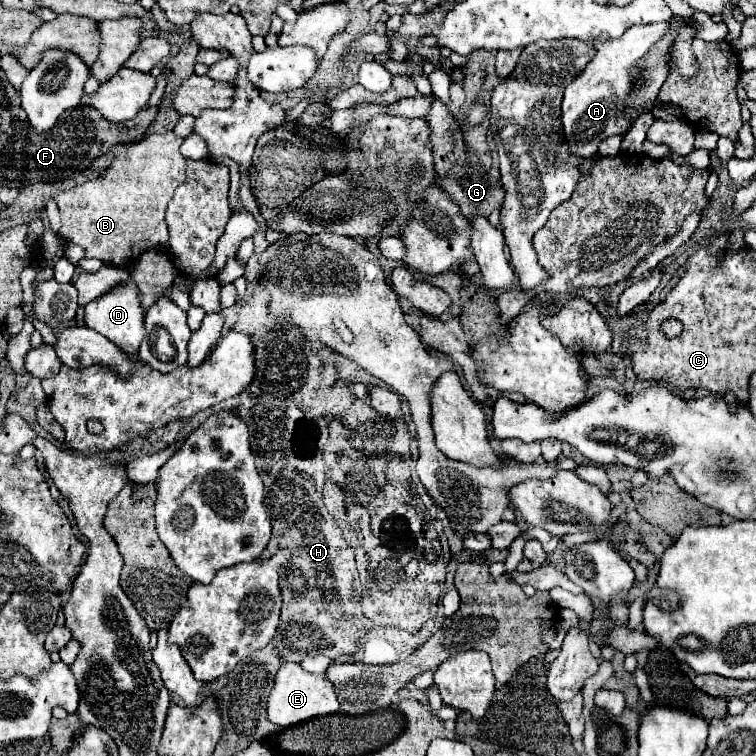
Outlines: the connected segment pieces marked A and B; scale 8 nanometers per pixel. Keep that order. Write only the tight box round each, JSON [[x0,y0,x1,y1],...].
[[562,22,670,158],[54,132,186,268]]

